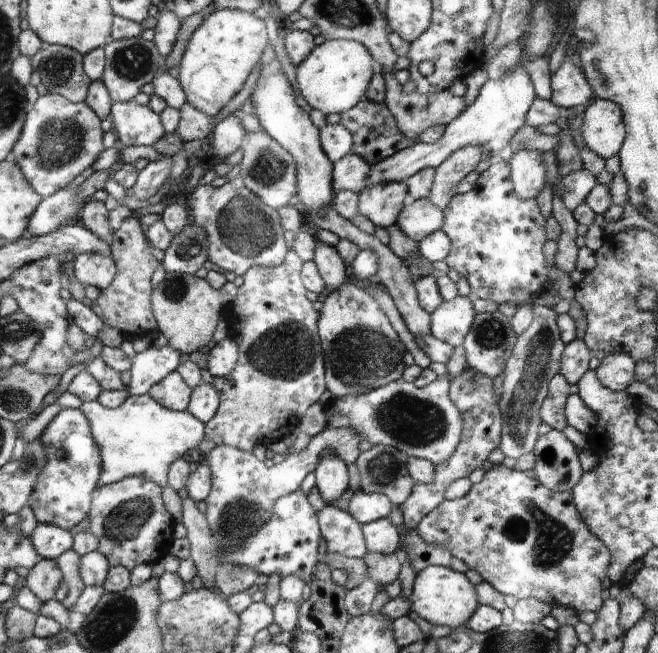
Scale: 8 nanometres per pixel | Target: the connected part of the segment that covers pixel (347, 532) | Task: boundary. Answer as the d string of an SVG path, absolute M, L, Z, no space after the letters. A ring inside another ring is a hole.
M333 505L320 510L320 524L328 554L343 554L351 559L363 559L369 551L366 548L361 524L347 511Z

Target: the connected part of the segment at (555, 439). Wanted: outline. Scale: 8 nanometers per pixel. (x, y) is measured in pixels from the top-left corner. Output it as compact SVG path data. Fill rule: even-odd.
M560 430L538 437L533 453L534 476L540 484L552 492L571 492L584 474L576 447Z

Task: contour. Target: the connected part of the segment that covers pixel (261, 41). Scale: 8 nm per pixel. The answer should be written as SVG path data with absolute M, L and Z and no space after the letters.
M216 9L204 18L204 22L192 33L188 46L179 62L182 91L186 94L187 102L191 103L210 117L215 117L224 105L238 94L244 80L248 78L250 70L256 66L258 60L264 58L264 48L268 46L266 38L266 24L258 20L254 13L238 9Z

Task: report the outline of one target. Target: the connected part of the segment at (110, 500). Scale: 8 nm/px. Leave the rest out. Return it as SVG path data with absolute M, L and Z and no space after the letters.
M144 476L122 478L119 482L99 487L91 501L89 532L98 538L97 548L108 560L111 567L123 566L129 571L139 565L155 565L160 562L172 545L172 516L164 508L164 502L160 498L160 486Z

